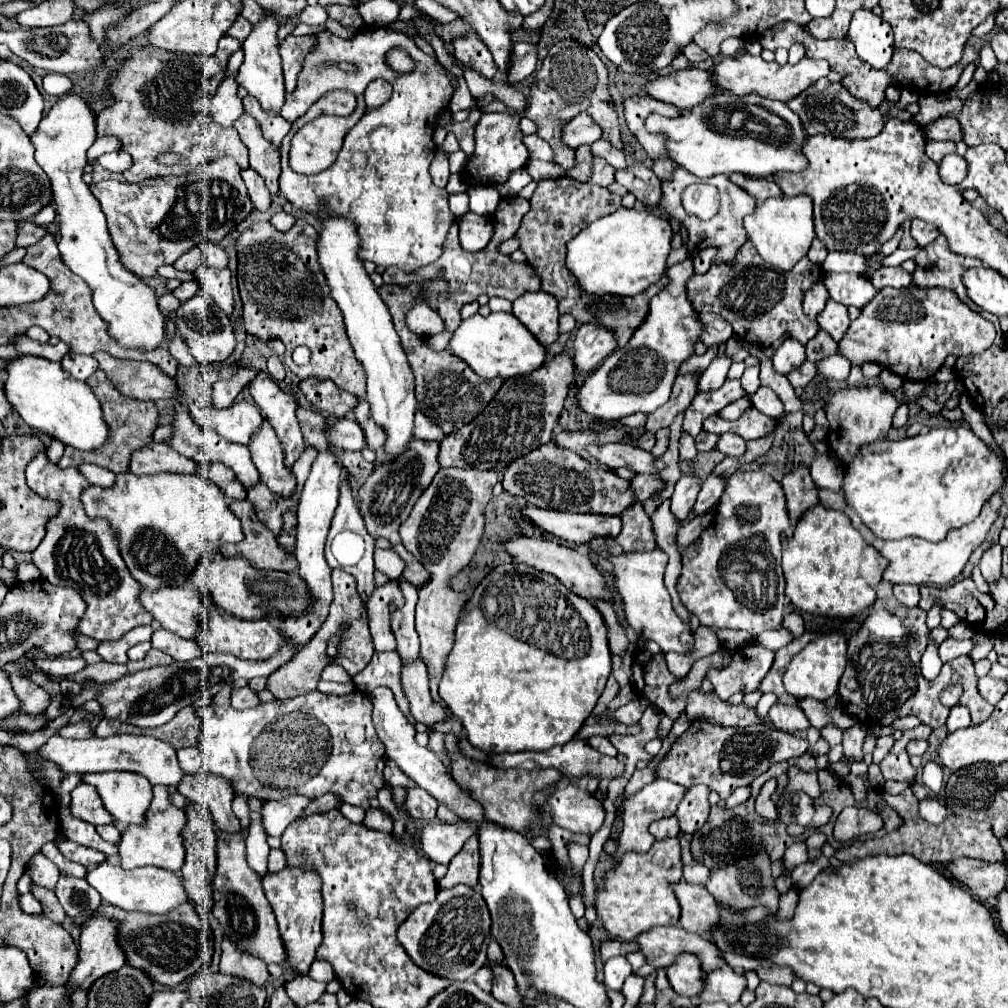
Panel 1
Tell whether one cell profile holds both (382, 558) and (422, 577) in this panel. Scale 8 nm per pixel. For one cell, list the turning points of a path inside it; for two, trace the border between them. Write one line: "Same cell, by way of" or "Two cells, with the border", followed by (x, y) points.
Two cells, with the border (394, 550), (406, 563), (401, 579)

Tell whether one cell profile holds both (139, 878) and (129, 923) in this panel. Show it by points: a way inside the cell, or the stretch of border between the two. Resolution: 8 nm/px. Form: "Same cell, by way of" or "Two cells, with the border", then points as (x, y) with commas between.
Two cells, with the border (103, 903), (117, 906), (125, 911), (138, 911), (157, 915), (167, 914), (174, 908), (178, 908), (179, 905), (189, 903)

